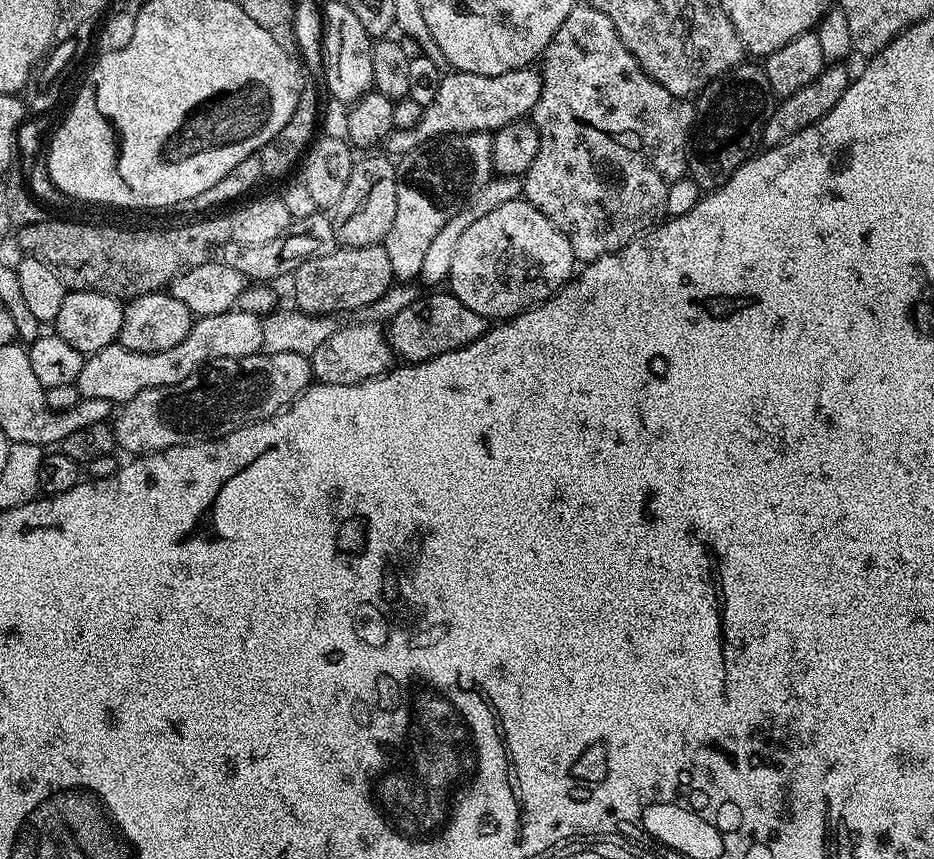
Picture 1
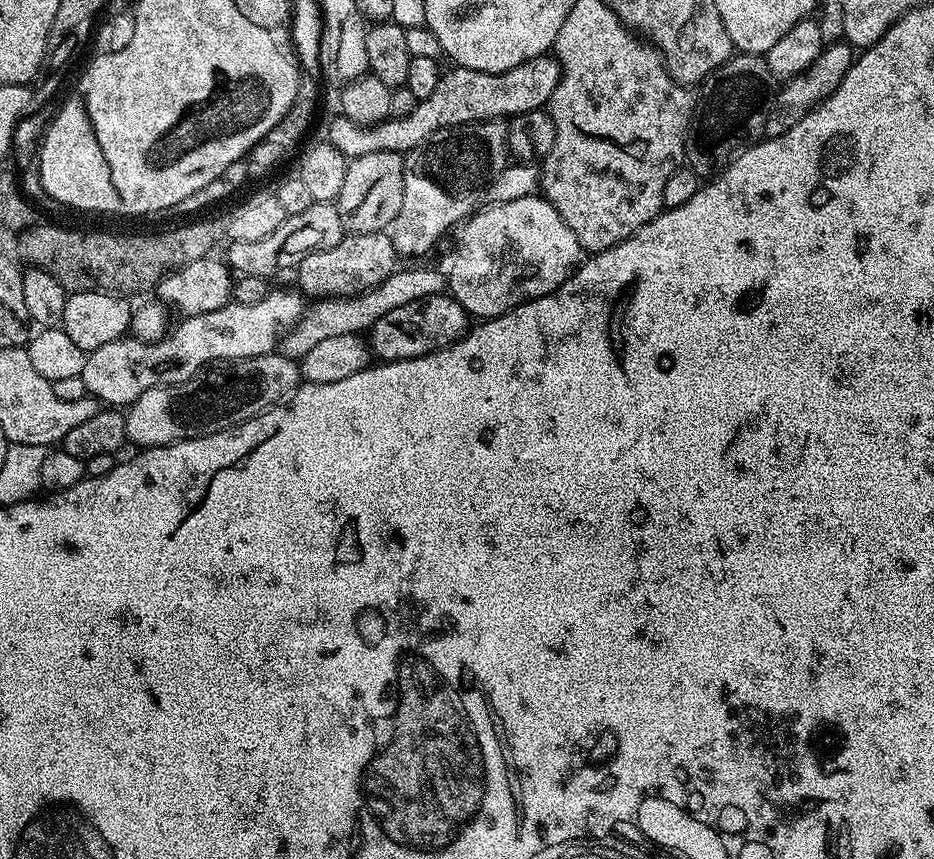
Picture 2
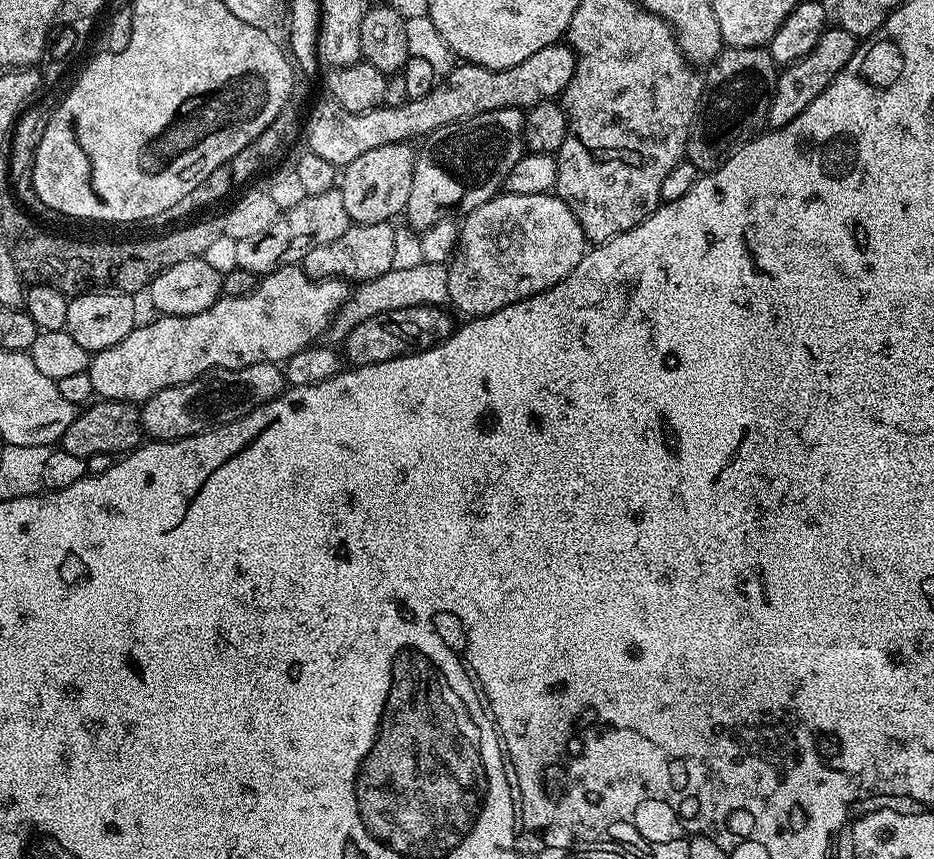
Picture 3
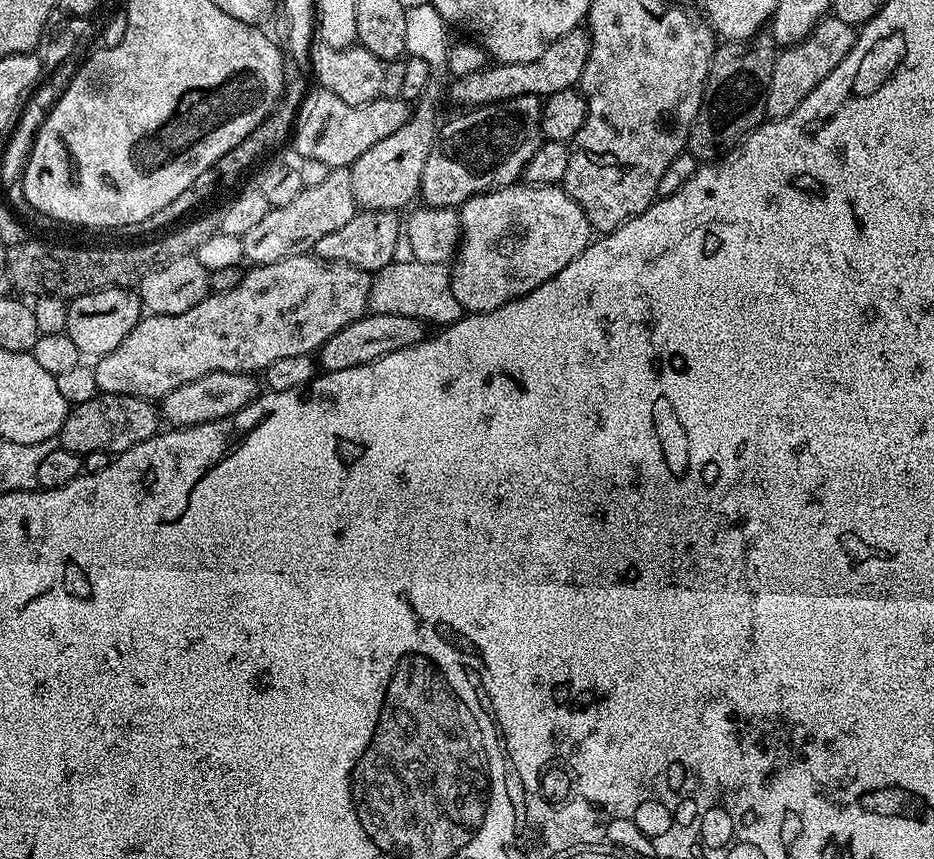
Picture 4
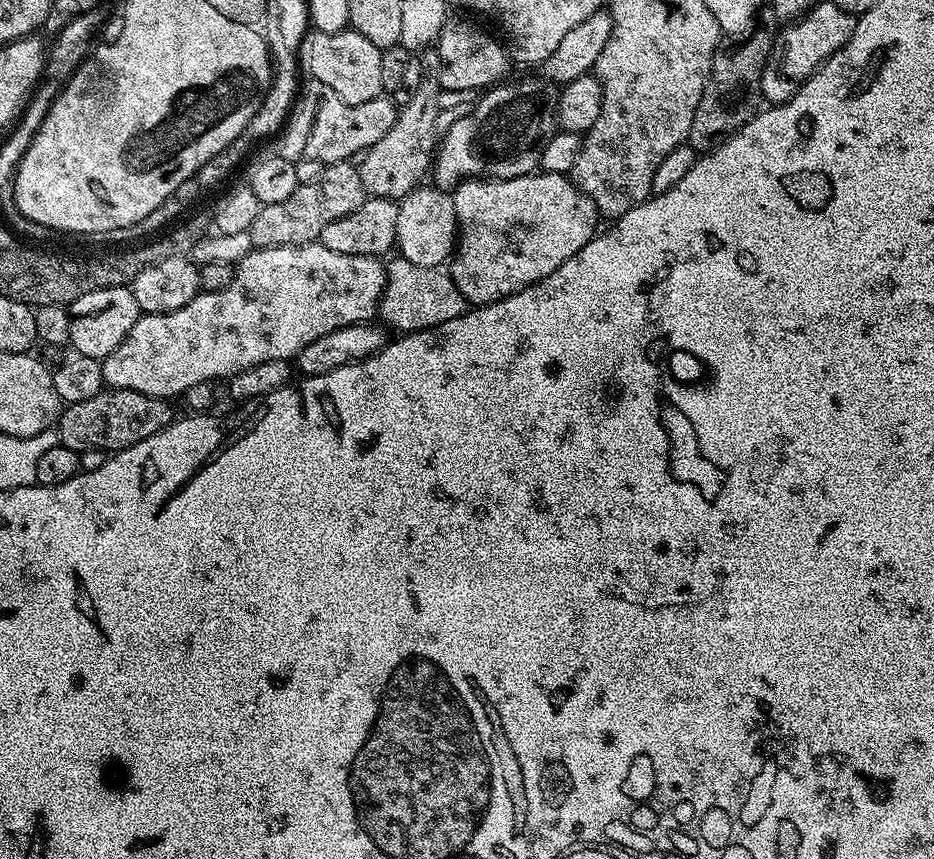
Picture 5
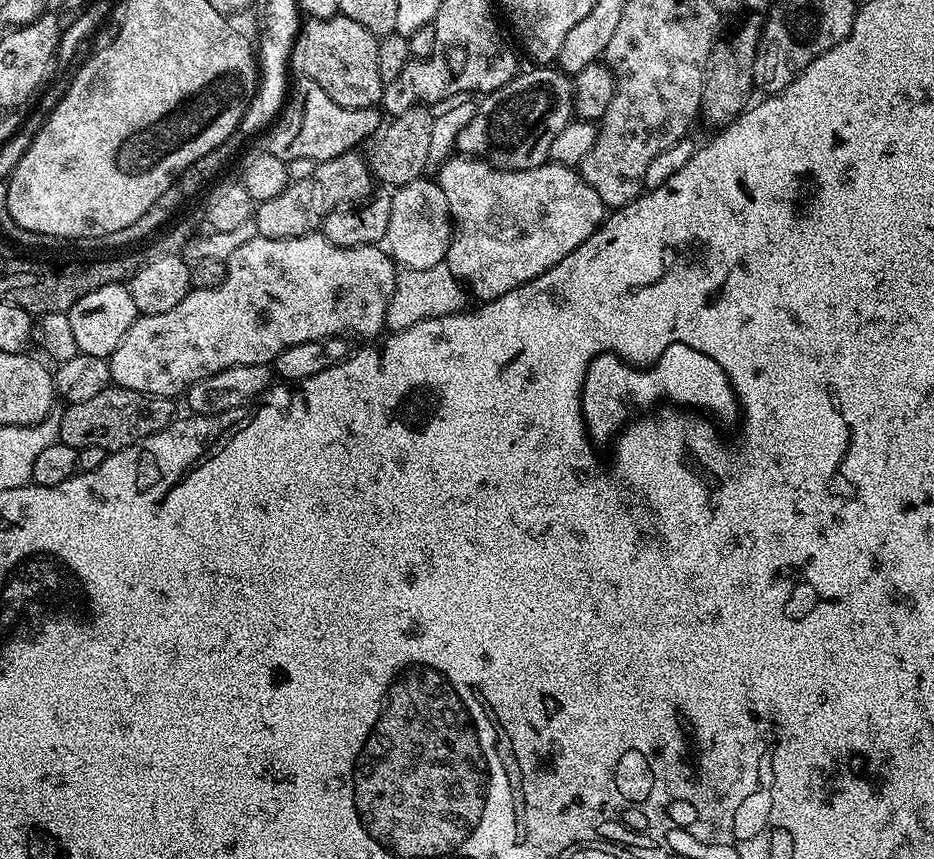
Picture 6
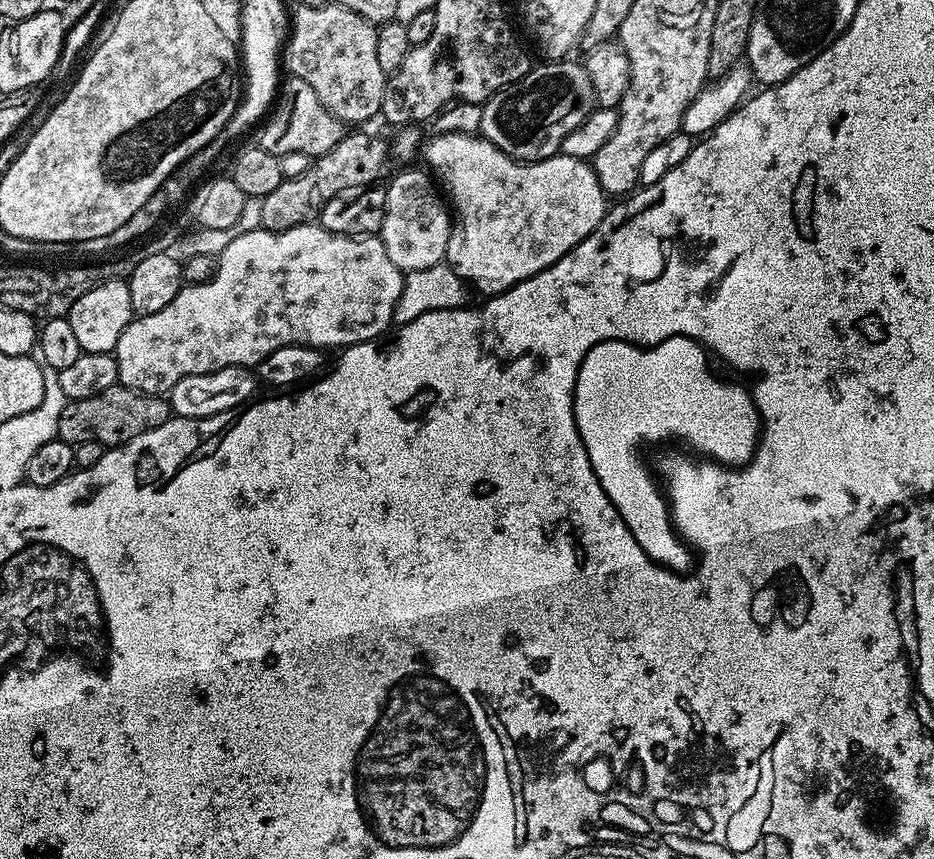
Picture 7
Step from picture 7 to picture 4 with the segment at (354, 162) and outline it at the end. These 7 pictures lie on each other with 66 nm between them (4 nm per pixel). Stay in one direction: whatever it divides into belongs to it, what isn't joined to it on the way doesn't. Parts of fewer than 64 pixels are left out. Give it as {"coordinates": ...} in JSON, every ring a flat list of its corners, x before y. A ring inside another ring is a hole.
{"coordinates":[[333,168,328,176,318,182,318,186,303,188,286,206,269,207,268,213,246,234,240,237,244,260,249,265,269,264,282,258,307,256,325,235,341,226,346,226,350,218,358,211,358,205,352,189,352,173,347,168]]}

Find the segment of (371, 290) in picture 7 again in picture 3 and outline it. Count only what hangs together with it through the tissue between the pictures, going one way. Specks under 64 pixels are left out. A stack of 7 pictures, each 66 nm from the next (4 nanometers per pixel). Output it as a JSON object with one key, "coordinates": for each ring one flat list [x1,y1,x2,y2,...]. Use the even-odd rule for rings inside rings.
{"coordinates":[[291,264,285,268,279,268,268,275,259,277,256,289,248,296,224,296,214,302,214,306,210,306,210,310,202,310,202,314,190,314,189,316,161,316,155,317,153,324,141,323,139,326,130,330,130,334,126,334,126,338,122,338,122,342,118,342,114,346,110,346,106,350,95,353,91,357,92,360,86,365,86,371,90,378,90,386,93,393,101,400,124,400,127,404,137,406,143,405,145,400,149,400,154,394,158,394,158,390,166,390,170,386,178,386,185,384,191,380,197,380,203,376,205,372,209,372,212,368,245,368,251,364,275,364,287,362,294,354,298,354,306,347,315,345,319,336,323,337,327,333,328,325,331,324,340,307,347,302,350,295,349,281,333,278,331,280,313,280,312,277,304,273,303,267]]}

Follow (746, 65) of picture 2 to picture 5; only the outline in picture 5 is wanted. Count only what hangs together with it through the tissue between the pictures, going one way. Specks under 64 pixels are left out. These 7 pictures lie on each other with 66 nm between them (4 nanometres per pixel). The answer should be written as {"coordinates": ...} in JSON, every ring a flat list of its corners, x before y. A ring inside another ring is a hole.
{"coordinates":[[757,23,747,33,743,42,736,42,733,48,721,46,716,49,712,59,712,69,704,87,702,98,698,102,698,110,694,110,694,122,690,122,687,144,697,152,713,152,742,126,746,126,755,118,762,108,762,70,772,52,774,28,768,24]]}

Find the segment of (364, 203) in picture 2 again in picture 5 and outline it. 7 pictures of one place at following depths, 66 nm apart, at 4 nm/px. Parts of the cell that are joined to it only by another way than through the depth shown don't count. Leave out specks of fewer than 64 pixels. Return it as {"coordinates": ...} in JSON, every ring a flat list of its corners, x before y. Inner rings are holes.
{"coordinates":[[432,77,422,81,420,89,405,104,401,103,399,105,394,126,390,126,390,130,386,130,386,134,382,134,381,140,374,142,374,146,370,146,368,151,363,153,358,167,362,178,362,186,369,197,377,196,378,198,399,202,414,191,415,188,421,187,423,180,420,179,427,172,429,175,430,165,433,163,438,147,438,128,436,132,436,123,440,120,439,96,442,96,439,79]]}

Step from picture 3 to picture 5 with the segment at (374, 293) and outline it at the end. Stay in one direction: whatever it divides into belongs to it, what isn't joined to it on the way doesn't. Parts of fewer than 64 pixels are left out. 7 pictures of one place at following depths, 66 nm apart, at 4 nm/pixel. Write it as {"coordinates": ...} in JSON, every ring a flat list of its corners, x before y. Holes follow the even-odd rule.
{"coordinates":[[395,259,387,261,384,270,386,286,378,309,379,319,389,329,397,328,395,331,400,334,421,332,427,328,436,328,442,322,450,322,450,318,464,315,464,295,458,286,454,286,454,278,447,267,414,266,414,262,409,260]]}

